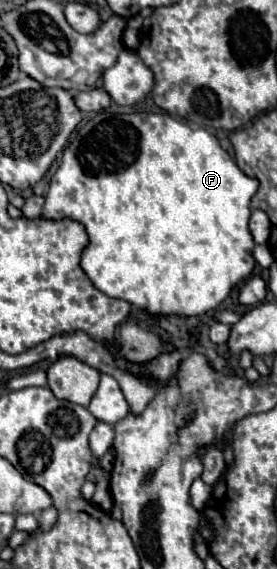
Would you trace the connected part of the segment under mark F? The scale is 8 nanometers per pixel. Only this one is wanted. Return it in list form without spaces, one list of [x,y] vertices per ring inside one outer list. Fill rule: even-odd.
[[[101,110],[95,116],[91,116],[87,122],[83,122],[83,126],[77,128],[73,140],[67,144],[61,166],[51,178],[51,188],[45,196],[45,206],[43,206],[41,218],[45,218],[45,220],[69,218],[69,220],[77,220],[79,224],[83,224],[87,236],[89,236],[89,244],[85,246],[85,250],[81,254],[81,268],[85,270],[85,274],[89,276],[93,286],[97,290],[101,290],[103,294],[107,294],[111,298],[127,300],[129,304],[133,304],[141,310],[147,310],[149,314],[199,316],[199,314],[205,314],[207,310],[213,310],[215,306],[219,306],[231,292],[233,284],[245,280],[255,266],[255,258],[251,254],[255,242],[249,232],[249,216],[251,216],[249,202],[251,202],[251,196],[257,192],[257,186],[259,186],[259,182],[255,178],[245,176],[239,170],[239,166],[231,160],[231,156],[219,146],[219,140],[213,134],[209,134],[205,128],[191,128],[189,124],[175,120],[169,114],[155,114],[155,112],[111,114],[111,112]]]

